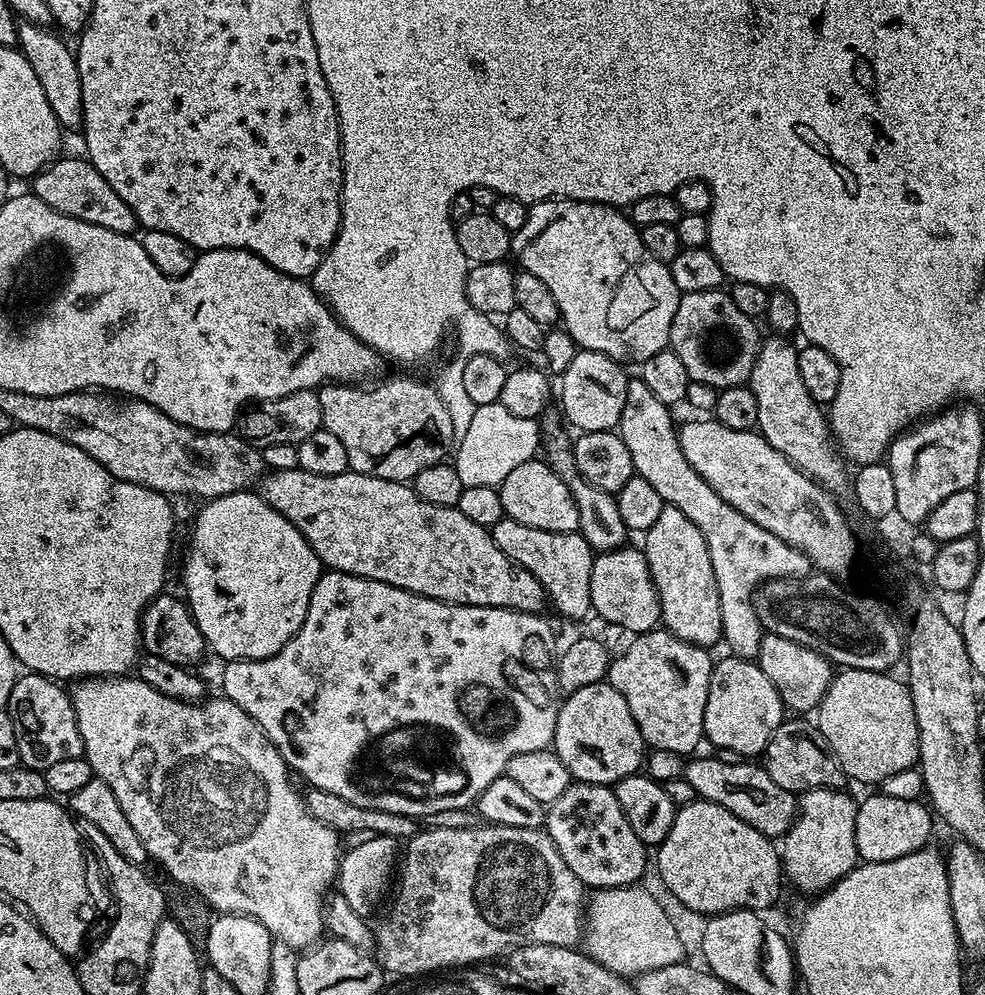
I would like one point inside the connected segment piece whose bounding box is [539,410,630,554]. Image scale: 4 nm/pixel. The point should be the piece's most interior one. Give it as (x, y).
(601, 525)

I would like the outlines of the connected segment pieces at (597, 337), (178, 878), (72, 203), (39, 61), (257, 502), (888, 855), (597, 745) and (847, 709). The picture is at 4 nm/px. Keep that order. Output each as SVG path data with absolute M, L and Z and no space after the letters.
M543 200L529 207L528 217L525 224L522 225L522 230L512 233L511 255L514 260L516 256L517 261L515 260L515 263L517 265L520 263L519 267L523 271L534 274L534 278L538 278L541 282L546 282L550 294L554 294L554 302L558 302L562 326L574 338L576 345L585 352L601 352L617 362L633 360L633 365L639 366L645 360L654 358L654 354L663 352L669 347L670 326L674 322L674 310L678 310L678 302L682 293L675 285L674 278L671 277L669 265L663 264L658 258L654 258L654 254L650 254L650 250L646 250L646 246L642 246L640 229L632 223L625 213L623 216L620 212L623 211L619 207L610 204L595 204L585 200Z
M135 675L123 676L90 676L79 682L73 683L70 688L74 714L78 718L78 728L82 734L83 757L92 768L95 779L106 782L110 790L114 790L114 798L122 806L130 827L142 838L142 846L146 846L149 857L157 860L168 871L168 876L181 888L188 888L196 892L206 901L208 907L220 914L229 916L249 916L262 926L277 941L286 943L295 950L307 950L317 943L326 932L326 897L330 889L336 884L336 874L340 871L341 833L336 832L330 826L318 822L314 814L304 805L304 797L294 785L288 781L290 769L285 764L282 754L266 738L262 726L242 710L234 702L226 698L220 700L205 699L203 702L189 702L175 700L142 682Z
M57 158L48 167L36 173L31 184L31 195L42 198L46 206L54 206L58 214L66 214L82 222L94 222L94 226L106 226L106 230L114 230L127 236L137 231L135 228L138 228L138 221L134 210L130 210L130 206L122 202L122 197L114 191L110 182L106 182L106 178L102 178L102 174L98 174L96 167L86 158Z
M21 23L16 29L16 44L20 52L34 66L34 74L50 102L50 110L58 118L61 129L79 129L84 122L82 114L82 82L78 78L78 66L73 49L63 40L63 35L55 36L51 27L42 24Z
M245 490L231 492L225 496L215 496L213 500L207 501L203 506L205 508L196 516L196 525L192 528L192 541L188 544L188 557L184 560L183 599L192 612L198 630L202 630L205 645L211 651L213 648L221 656L221 661L270 658L274 654L278 654L278 650L282 650L282 646L286 646L286 642L290 642L290 638L294 638L294 634L298 634L302 622L306 622L306 610L310 610L310 598L314 594L314 586L322 574L322 565L318 554L314 554L314 550L308 545L306 538L302 538L300 531L289 520L282 518L282 514L278 514L278 510L274 510L274 506L270 506L265 502L264 497L255 491Z
M875 795L866 797L864 801L861 799L856 810L854 842L863 863L894 862L894 858L906 858L906 854L914 854L929 843L934 816L927 803Z
M601 682L582 686L567 699L560 704L552 744L573 781L614 786L622 778L637 775L646 760L646 745L626 698L612 684Z
M847 668L832 677L826 694L820 700L818 727L824 742L832 751L849 781L861 780L864 784L878 786L890 774L913 767L920 759L918 722L914 718L914 702L903 679L895 680L887 671L871 672L870 669Z

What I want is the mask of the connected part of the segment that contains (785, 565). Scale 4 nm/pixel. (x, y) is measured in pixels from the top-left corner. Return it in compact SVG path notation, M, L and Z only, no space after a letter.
M639 378L629 379L626 386L626 406L622 406L622 418L618 431L622 442L634 458L637 476L646 478L658 494L662 494L665 504L674 506L702 530L706 538L706 550L710 550L710 564L714 566L714 578L718 586L718 598L722 610L723 643L729 644L731 655L756 658L760 655L762 629L756 613L754 597L756 589L766 580L777 578L803 578L813 571L808 556L794 546L782 542L770 530L762 530L758 522L750 522L746 514L734 510L686 462L686 454L680 449L680 433L677 425L672 425L673 409L654 398L650 386Z

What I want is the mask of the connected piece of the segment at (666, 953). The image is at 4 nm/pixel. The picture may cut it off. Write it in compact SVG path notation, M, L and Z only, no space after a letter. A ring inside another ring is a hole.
M635 883L621 888L597 888L586 900L586 923L582 933L583 951L617 976L625 978L635 978L641 972L648 972L652 968L665 968L685 959L684 944L680 941L667 910L652 897L650 889L640 887L644 886Z

